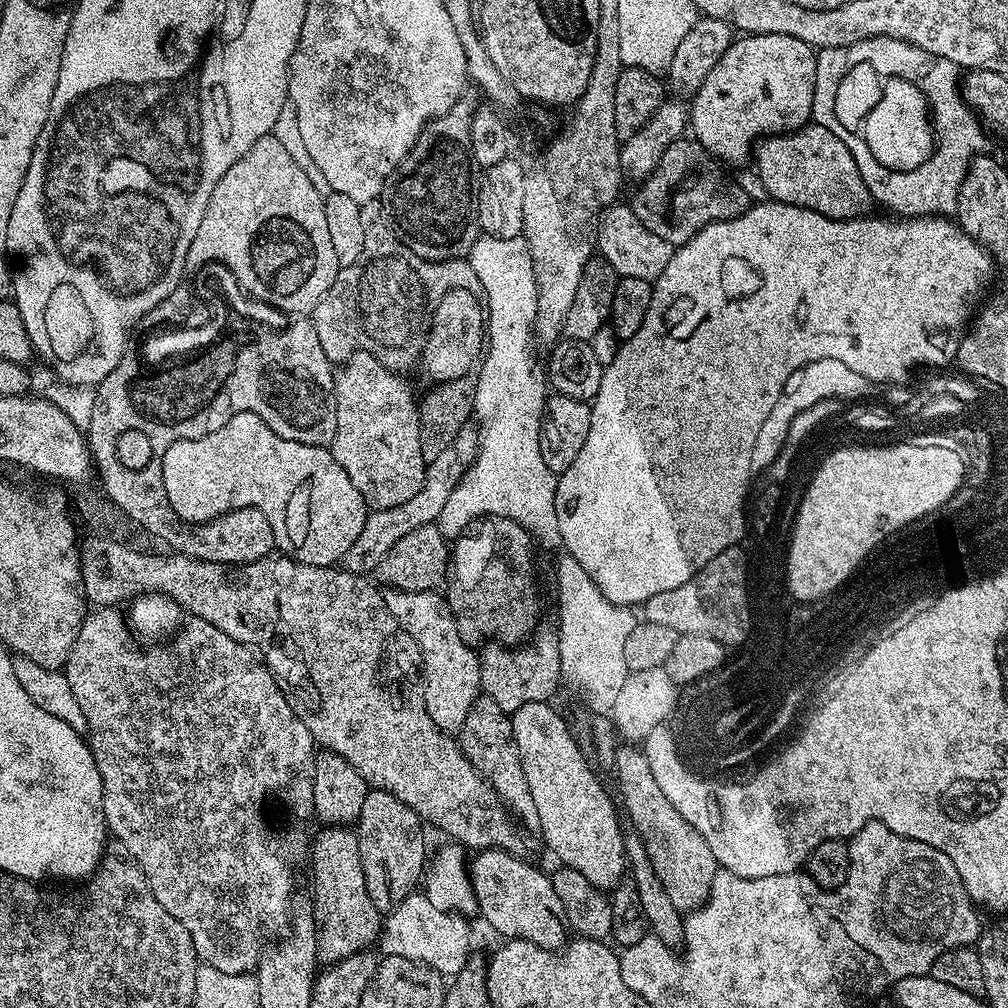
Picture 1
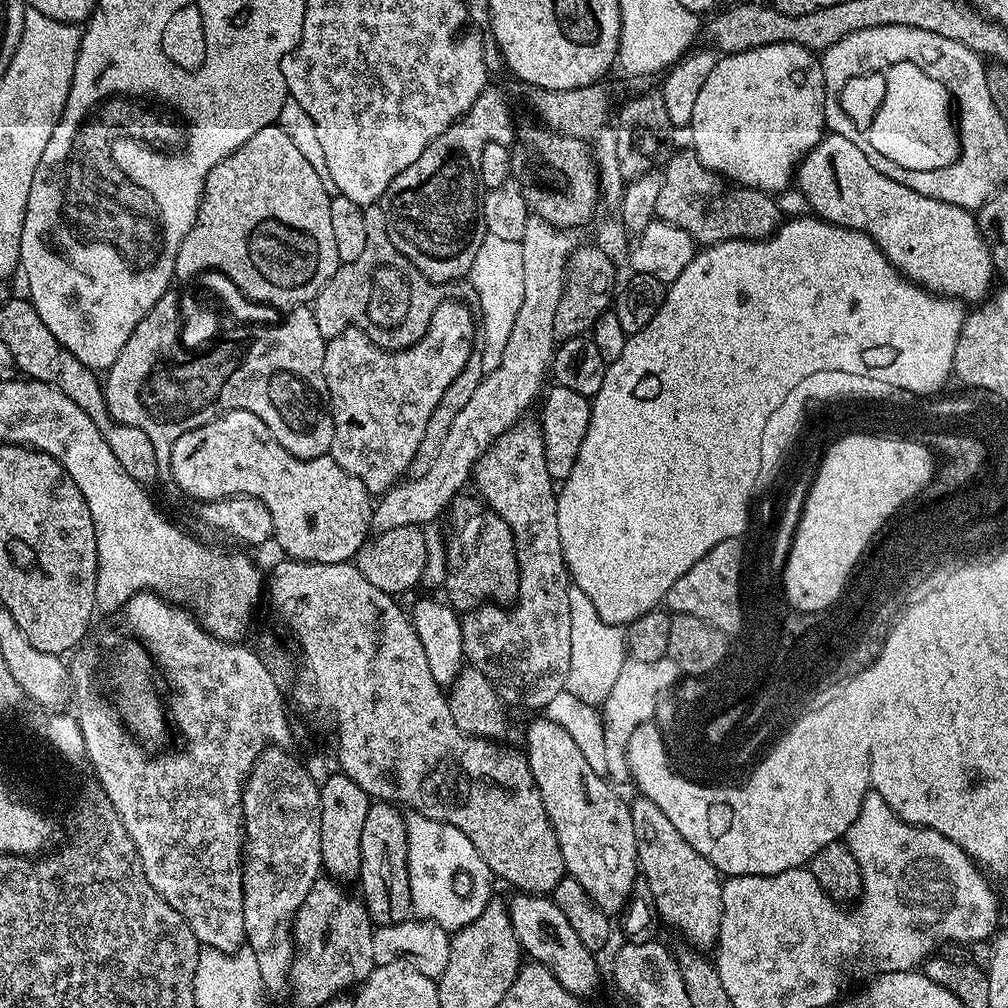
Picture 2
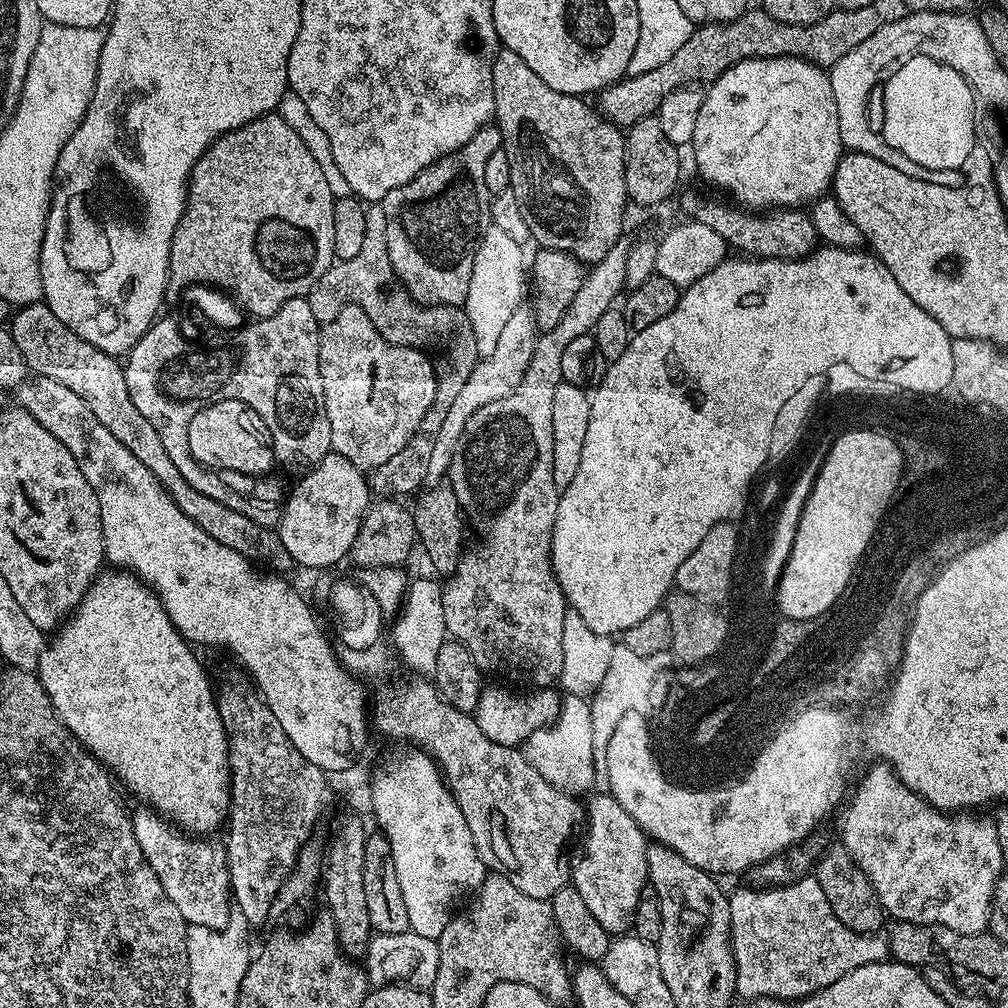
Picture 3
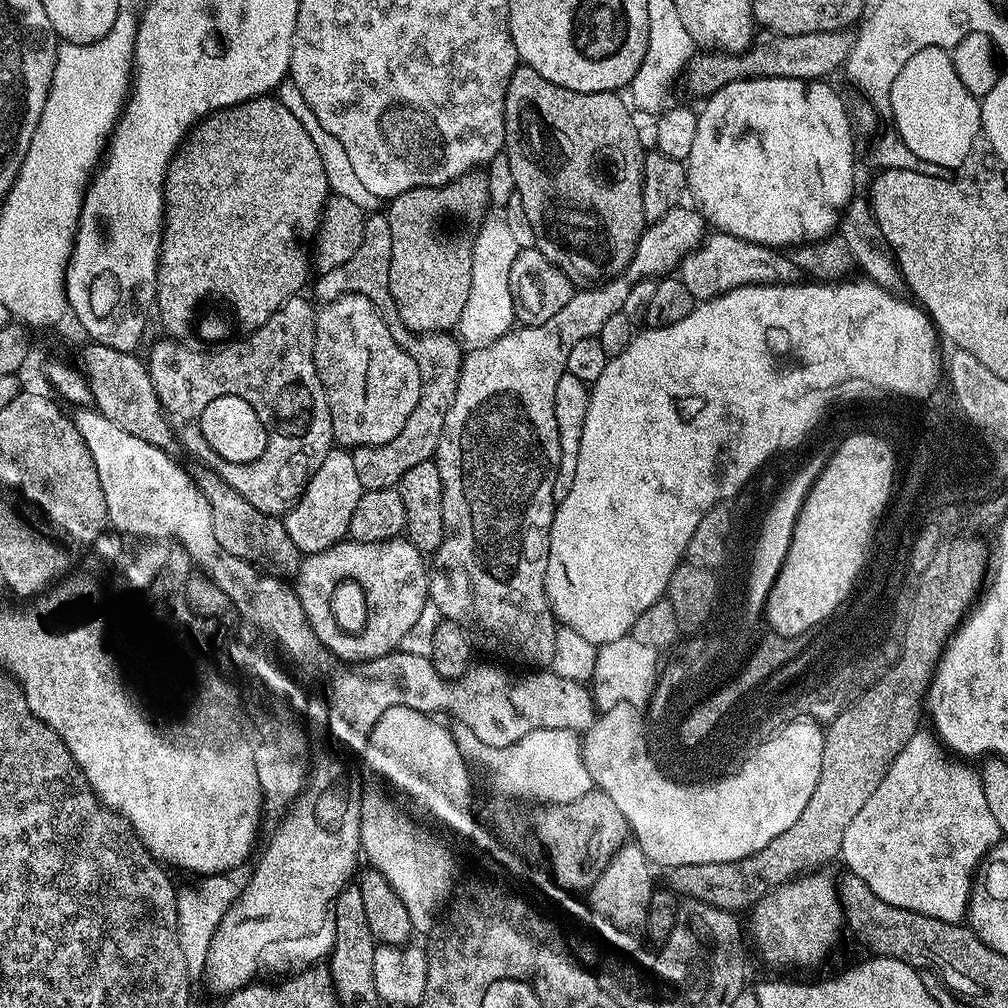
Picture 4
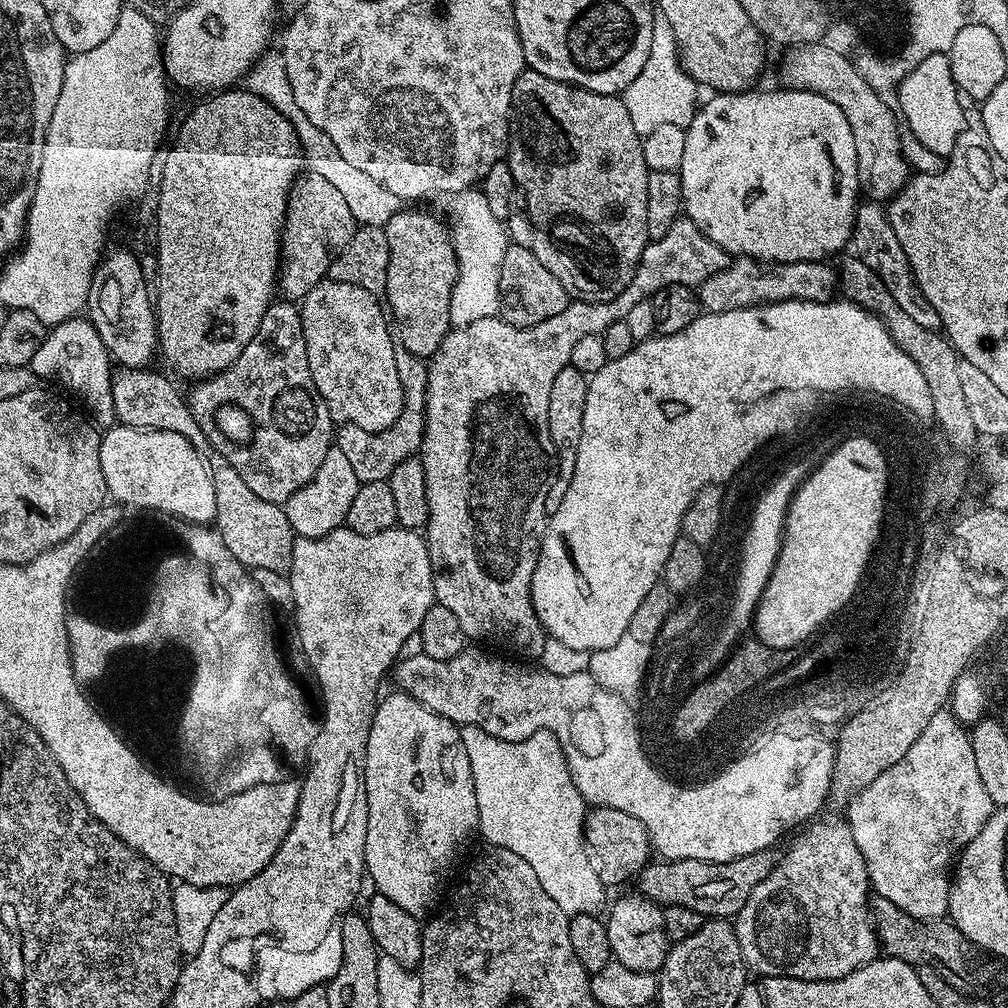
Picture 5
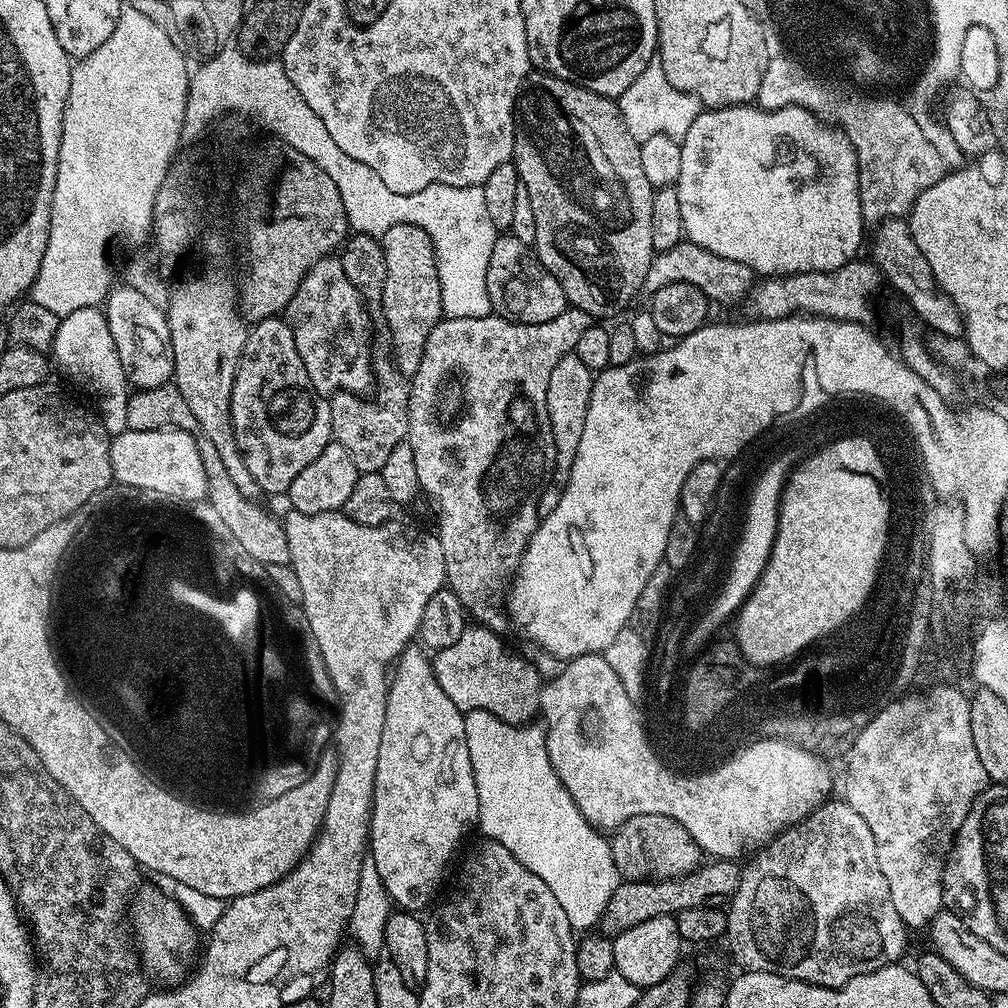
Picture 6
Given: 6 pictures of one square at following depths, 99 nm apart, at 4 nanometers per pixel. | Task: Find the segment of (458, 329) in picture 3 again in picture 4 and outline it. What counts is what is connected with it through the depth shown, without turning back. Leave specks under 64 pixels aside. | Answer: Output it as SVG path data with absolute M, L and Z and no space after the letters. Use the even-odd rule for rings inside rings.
M369 215L364 221L364 233L362 234L362 246L358 246L354 258L350 262L342 262L329 272L320 272L316 280L315 299L320 302L336 300L346 294L362 294L370 298L370 302L380 311L380 317L386 322L390 331L397 334L405 331L402 318L396 309L394 298L390 294L390 254L392 253L392 239L390 238L390 222L387 215ZM405 331L402 343L406 354L414 358L420 375L420 397L418 406L414 406L414 414L406 418L406 426L402 426L402 434L382 446L366 446L351 449L354 467L358 473L358 482L363 491L396 488L406 470L418 466L418 462L433 459L436 447L442 438L442 426L446 422L446 414L452 405L452 399L458 386L460 367L465 353L460 352L462 344L455 335L448 332L419 332Z

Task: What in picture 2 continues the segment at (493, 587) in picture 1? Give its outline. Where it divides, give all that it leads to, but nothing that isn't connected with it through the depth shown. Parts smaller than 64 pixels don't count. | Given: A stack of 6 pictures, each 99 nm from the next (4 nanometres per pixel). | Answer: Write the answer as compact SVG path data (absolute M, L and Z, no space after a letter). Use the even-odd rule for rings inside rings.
M461 494L452 499L452 503L448 505L446 509L446 521L448 520L448 536L446 535L446 543L444 549L448 555L448 573L446 574L446 582L443 586L443 591L448 592L446 595L447 603L451 604L456 609L457 613L463 614L466 612L472 612L476 608L481 608L483 604L489 604L492 606L508 606L517 599L520 586L520 567L518 566L518 558L516 557L516 539L512 533L512 528L506 526L506 522L494 511L489 508L483 500L477 498L475 495L468 496L469 494Z

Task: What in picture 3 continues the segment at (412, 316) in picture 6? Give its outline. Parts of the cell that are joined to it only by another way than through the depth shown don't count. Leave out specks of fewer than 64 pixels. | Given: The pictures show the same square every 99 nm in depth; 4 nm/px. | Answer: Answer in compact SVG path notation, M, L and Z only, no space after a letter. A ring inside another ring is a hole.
M495 126L480 128L478 134L474 134L474 138L470 142L463 144L457 152L451 152L448 156L441 156L433 164L426 166L426 170L422 170L414 178L410 178L410 182L390 190L390 194L384 196L382 207L386 214L386 250L390 254L390 262L394 266L396 277L404 284L408 295L417 304L450 304L460 306L463 305L465 298L468 296L470 274L476 268L476 251L480 245L481 238L484 236L484 231L490 226L490 217L492 215L492 197L488 195L486 190L486 161L489 160L490 154L501 151L501 148L499 128Z

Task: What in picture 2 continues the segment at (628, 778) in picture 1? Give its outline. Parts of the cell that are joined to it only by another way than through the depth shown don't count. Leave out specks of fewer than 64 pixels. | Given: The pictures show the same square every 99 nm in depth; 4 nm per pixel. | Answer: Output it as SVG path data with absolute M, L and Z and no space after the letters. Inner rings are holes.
M637 795L630 804L630 818L634 818L634 838L638 850L639 875L648 883L647 895L656 905L656 915L680 932L685 945L697 950L708 950L720 938L722 922L722 874L678 834L670 818L644 796Z

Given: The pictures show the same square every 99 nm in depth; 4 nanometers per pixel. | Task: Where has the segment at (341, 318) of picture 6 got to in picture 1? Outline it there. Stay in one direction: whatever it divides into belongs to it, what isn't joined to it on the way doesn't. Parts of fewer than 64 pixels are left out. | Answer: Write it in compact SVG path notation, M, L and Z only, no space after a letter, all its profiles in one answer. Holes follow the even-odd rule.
M455 288L438 302L432 315L432 325L426 338L419 367L436 384L445 384L469 375L477 367L486 348L486 312L479 295L470 290ZM355 352L349 360L339 365L335 373L338 430L334 434L330 451L338 466L350 474L350 482L358 486L358 494L362 494L365 504L372 510L402 506L402 502L414 498L414 494L422 490L424 481L426 461L422 458L420 441L422 408L416 405L416 396L412 393L411 386L396 372L399 371L378 362L378 358L369 352Z

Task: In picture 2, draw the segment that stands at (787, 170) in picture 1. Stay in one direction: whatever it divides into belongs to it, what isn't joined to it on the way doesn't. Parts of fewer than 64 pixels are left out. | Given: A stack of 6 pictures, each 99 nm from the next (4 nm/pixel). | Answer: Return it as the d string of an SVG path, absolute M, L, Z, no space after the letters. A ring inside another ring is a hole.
M826 134L818 146L810 149L800 161L794 177L795 187L806 196L811 211L819 219L864 232L880 247L882 254L901 276L913 284L937 296L947 296L961 302L987 301L990 296L988 291L992 288L992 276L994 280L994 265L992 249L980 233L977 217L962 206L918 194L918 190L910 190L910 186L894 182L894 178L890 178L883 167L875 167L870 163L871 158L869 153L858 150L850 138Z

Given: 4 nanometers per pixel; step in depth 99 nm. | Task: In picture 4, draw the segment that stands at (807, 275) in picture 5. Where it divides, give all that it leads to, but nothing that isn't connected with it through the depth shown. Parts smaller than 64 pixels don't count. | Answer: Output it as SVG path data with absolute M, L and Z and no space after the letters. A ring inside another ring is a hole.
M713 231L692 252L687 252L678 269L678 279L698 302L720 296L747 284L795 284L802 273L794 266L791 255L779 248L767 248L725 232Z

